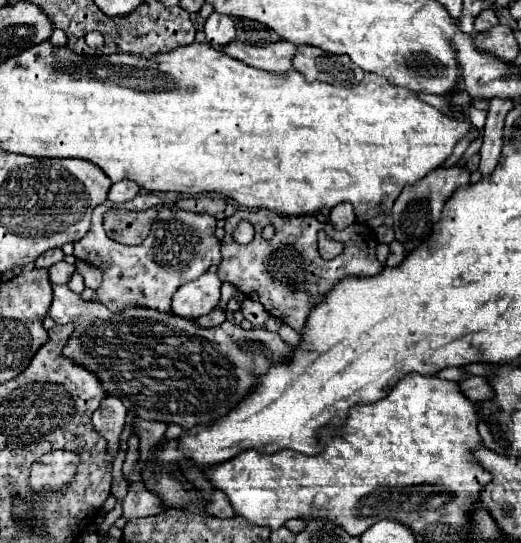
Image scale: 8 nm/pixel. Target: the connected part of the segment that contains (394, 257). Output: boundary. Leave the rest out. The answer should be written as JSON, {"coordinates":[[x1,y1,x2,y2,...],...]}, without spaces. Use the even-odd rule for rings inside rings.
{"coordinates":[[397,241,389,243,389,257,387,257,387,263,385,263,385,265,395,267,395,265,399,265,403,259,405,259,405,249,401,247,401,243,397,243]]}

